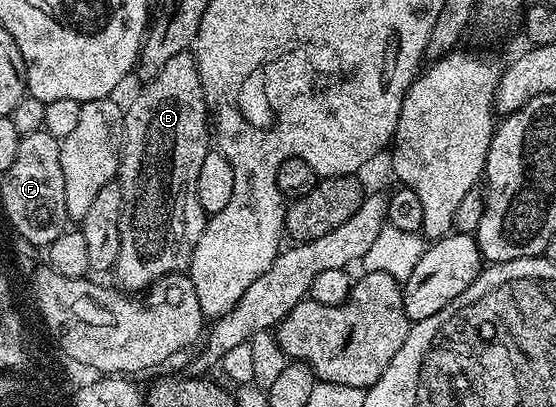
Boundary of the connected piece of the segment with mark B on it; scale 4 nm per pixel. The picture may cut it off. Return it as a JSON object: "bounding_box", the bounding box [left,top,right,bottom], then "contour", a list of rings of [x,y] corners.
{"bounding_box":[111,50,211,293],"contour":[[[188,50],[175,54],[167,65],[163,66],[159,75],[153,80],[146,82],[141,88],[142,91],[130,101],[129,107],[124,108],[125,113],[125,140],[121,150],[121,169],[119,172],[119,182],[123,193],[123,209],[121,210],[121,224],[119,233],[121,234],[121,244],[119,245],[119,257],[115,261],[111,272],[112,278],[117,278],[116,286],[125,293],[141,293],[150,288],[154,282],[164,275],[172,275],[173,272],[184,272],[192,259],[192,251],[196,242],[205,229],[207,214],[200,207],[199,198],[196,197],[196,181],[199,176],[199,169],[202,168],[203,159],[211,150],[211,123],[207,118],[207,104],[203,85],[199,77],[196,58]]]}

